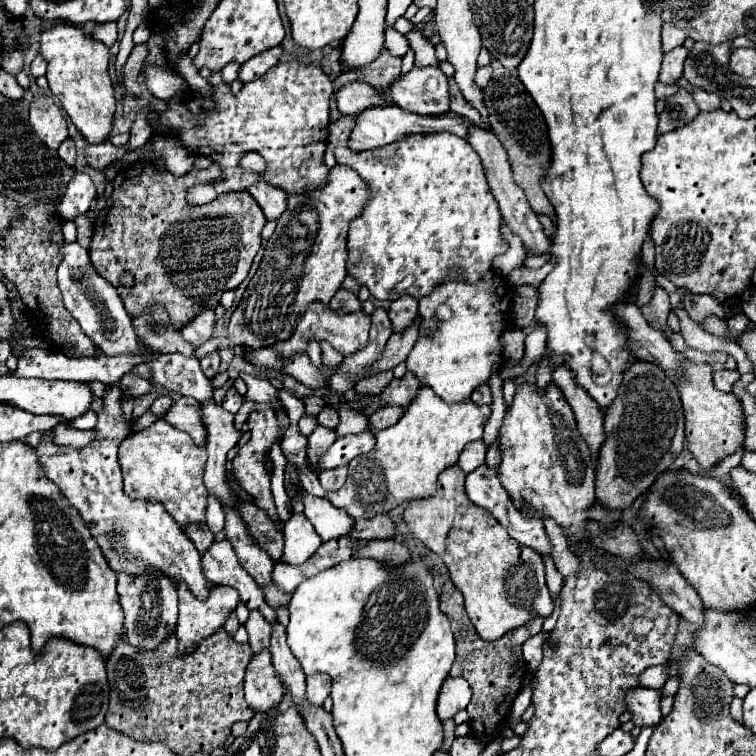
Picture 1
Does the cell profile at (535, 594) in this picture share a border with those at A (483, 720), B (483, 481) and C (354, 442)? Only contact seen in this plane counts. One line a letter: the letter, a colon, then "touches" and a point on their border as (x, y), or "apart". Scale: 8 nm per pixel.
A: touches (473, 624)
B: touches (497, 520)
C: apart

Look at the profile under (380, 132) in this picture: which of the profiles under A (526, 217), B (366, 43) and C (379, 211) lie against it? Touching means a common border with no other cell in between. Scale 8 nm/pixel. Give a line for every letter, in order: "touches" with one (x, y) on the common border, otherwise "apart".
A: touches (468, 132)
B: apart
C: touches (405, 138)

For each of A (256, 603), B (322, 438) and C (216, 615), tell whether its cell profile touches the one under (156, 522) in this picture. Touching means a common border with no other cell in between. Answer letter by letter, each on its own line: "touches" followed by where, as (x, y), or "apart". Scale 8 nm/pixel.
A: touches (202, 572)
B: apart
C: touches (193, 594)

